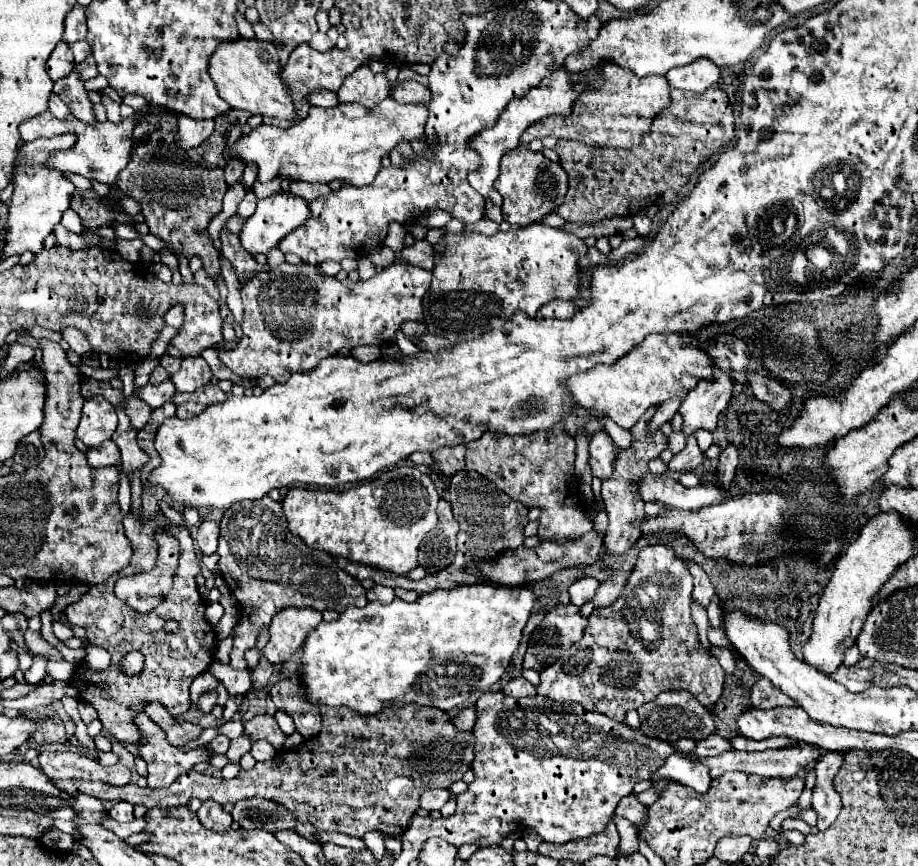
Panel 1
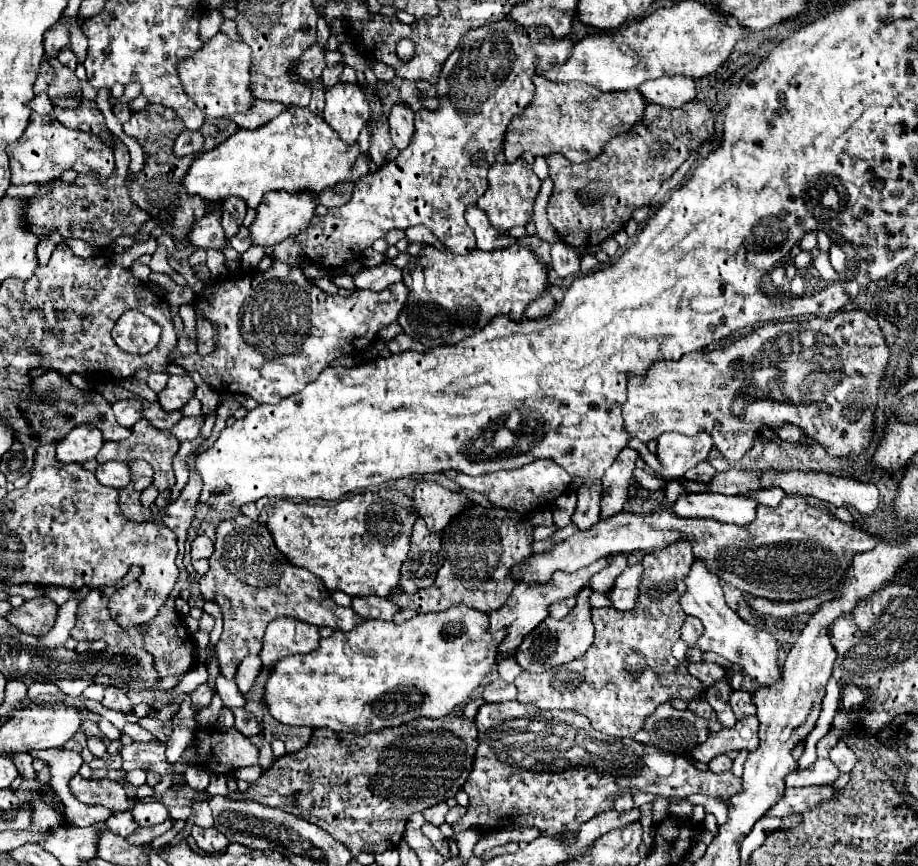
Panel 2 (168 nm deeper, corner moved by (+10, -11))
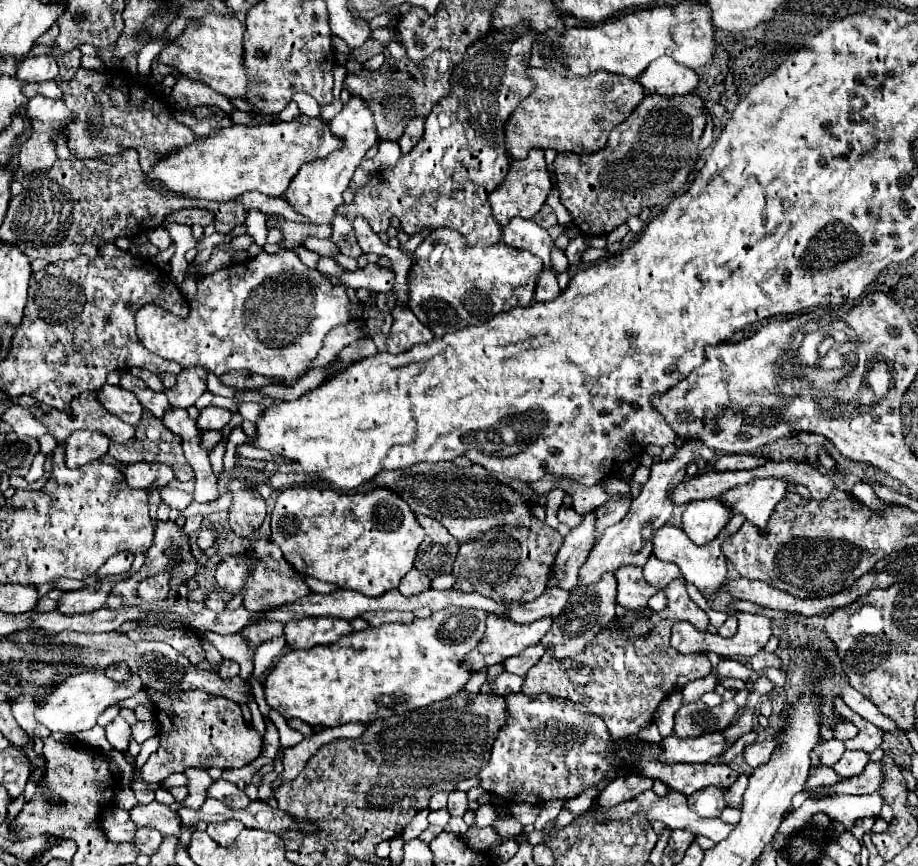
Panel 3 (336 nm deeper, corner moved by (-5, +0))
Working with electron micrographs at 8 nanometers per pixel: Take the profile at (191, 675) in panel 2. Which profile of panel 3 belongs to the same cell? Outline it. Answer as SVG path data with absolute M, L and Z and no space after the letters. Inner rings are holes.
M270 709L269 717L275 724L278 733L279 740L282 748L292 747L296 743L300 743L304 739L304 735L300 731L292 729L288 725L287 719L285 719L276 709Z

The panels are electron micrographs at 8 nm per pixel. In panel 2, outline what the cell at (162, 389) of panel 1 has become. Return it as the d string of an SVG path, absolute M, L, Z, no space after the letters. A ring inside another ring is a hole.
M121 400L111 404L111 408L117 422L125 428L131 428L135 422L141 420L141 404L137 400Z

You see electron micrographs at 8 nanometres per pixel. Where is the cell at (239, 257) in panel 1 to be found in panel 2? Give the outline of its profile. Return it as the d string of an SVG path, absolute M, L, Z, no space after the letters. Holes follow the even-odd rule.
M221 202L211 204L211 206L215 208L215 212L209 212L209 214L205 214L201 220L195 220L195 222L193 222L193 228L191 228L191 232L189 232L189 244L201 246L201 248L223 250L223 246L227 244L227 240L225 240L225 234L223 234L223 228L221 228L221 216L219 216L219 206L221 206Z

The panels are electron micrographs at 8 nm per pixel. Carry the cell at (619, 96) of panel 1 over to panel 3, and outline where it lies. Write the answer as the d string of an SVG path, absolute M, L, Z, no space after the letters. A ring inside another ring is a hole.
M532 67L528 75L534 79L536 89L516 107L506 125L506 145L514 159L524 159L534 147L574 153L600 151L608 141L608 133L648 97L640 81L608 71L596 71L586 77L564 77L552 69Z

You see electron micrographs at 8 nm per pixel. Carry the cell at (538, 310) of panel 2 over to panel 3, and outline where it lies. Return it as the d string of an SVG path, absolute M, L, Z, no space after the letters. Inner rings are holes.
M544 269L544 273L540 275L540 281L536 285L536 301L550 301L556 295L560 295L560 287L558 287L558 277L552 269Z

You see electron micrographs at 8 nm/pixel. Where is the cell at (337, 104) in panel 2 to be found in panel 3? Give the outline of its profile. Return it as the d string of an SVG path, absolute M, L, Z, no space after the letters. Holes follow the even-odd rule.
M350 97L350 101L344 105L344 109L330 121L330 129L338 137L344 137L344 141L346 141L344 149L340 153L332 153L332 157L324 157L320 161L312 161L312 163L304 165L300 169L300 173L294 175L294 179L290 181L290 185L284 193L284 199L290 203L290 207L296 213L300 213L302 217L306 217L308 223L314 223L314 225L332 223L334 209L344 203L342 193L348 189L354 169L364 159L366 151L378 141L374 113L362 97Z

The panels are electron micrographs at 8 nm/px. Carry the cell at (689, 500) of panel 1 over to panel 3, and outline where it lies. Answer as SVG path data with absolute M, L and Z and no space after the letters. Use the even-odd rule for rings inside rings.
M756 479L748 485L738 485L724 491L718 495L718 501L724 503L730 513L742 515L744 521L764 529L776 503L786 495L786 487L788 483L780 479Z

